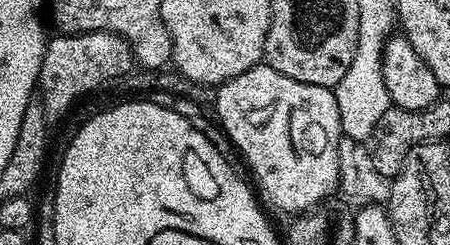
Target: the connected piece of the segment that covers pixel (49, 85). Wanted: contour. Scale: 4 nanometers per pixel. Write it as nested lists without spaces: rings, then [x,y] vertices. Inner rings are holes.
[[[66,33],[56,36],[48,38],[39,78],[39,100],[50,119],[63,116],[80,97],[135,69],[131,47],[119,35]]]

